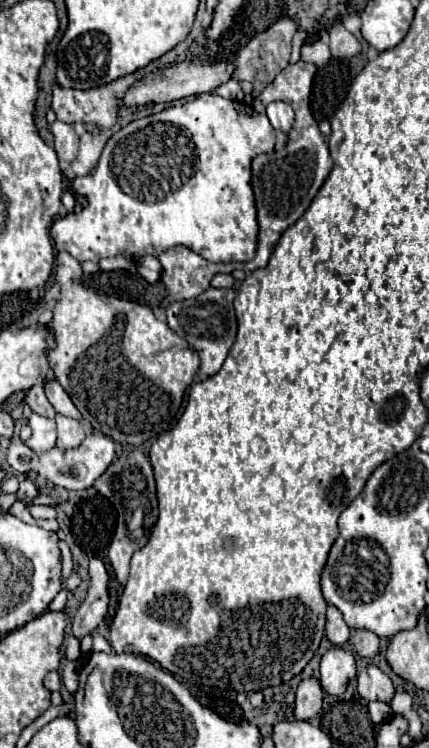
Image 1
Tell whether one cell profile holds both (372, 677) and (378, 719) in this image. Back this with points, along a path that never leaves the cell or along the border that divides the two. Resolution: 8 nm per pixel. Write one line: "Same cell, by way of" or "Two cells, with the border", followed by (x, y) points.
Two cells, with the border (367, 703), (373, 701), (384, 701), (385, 703), (388, 703)

